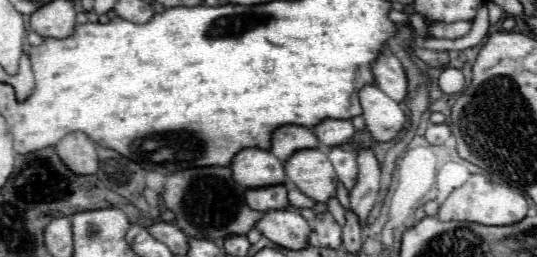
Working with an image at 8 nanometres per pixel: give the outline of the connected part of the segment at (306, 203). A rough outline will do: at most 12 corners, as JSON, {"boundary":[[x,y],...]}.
{"boundary":[[298,188],[288,190],[290,208],[314,208],[314,200]]}

